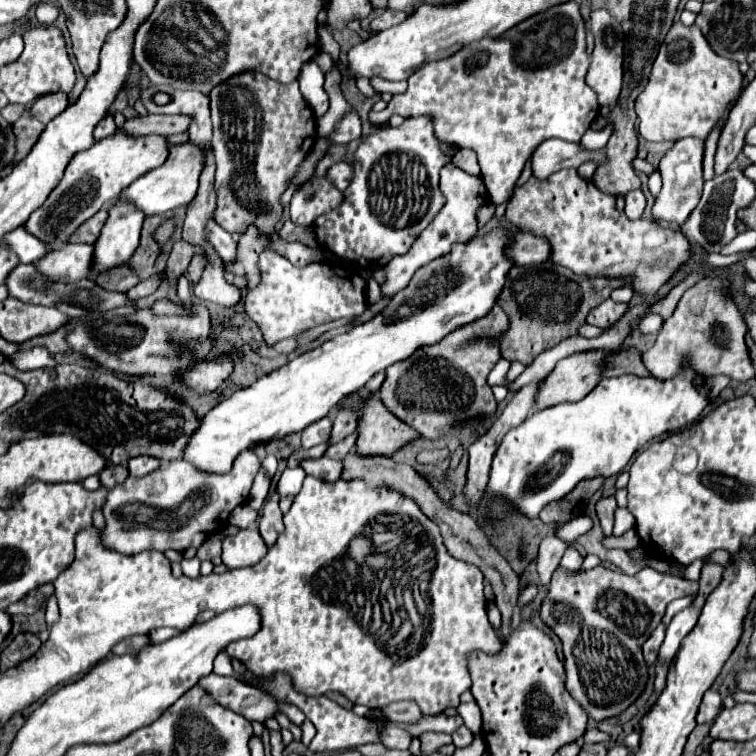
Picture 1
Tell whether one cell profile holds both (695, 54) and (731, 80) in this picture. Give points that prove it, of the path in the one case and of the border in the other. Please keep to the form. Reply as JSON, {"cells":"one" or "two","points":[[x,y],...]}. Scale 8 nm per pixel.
{"cells":"one","points":[[715,65]]}

